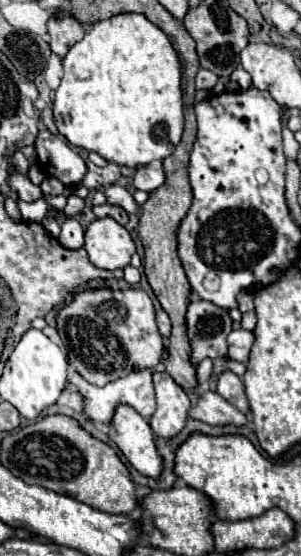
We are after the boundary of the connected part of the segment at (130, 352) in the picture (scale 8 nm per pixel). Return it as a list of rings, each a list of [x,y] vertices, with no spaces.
[[[105,287],[79,291],[71,303],[57,309],[55,321],[73,369],[97,387],[121,379],[135,369],[155,369],[165,349],[163,337],[157,331],[153,303],[141,289],[113,291]]]

